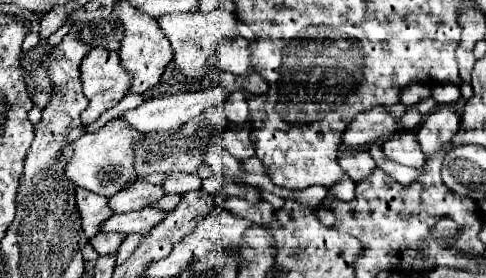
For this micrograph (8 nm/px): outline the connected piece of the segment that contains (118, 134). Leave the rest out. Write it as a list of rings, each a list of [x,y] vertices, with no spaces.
[[[111,120],[93,134],[85,134],[75,142],[67,144],[59,158],[65,162],[65,178],[75,186],[87,188],[91,192],[109,196],[113,190],[121,190],[133,182],[133,142],[141,138],[139,132],[131,130],[121,120]]]

